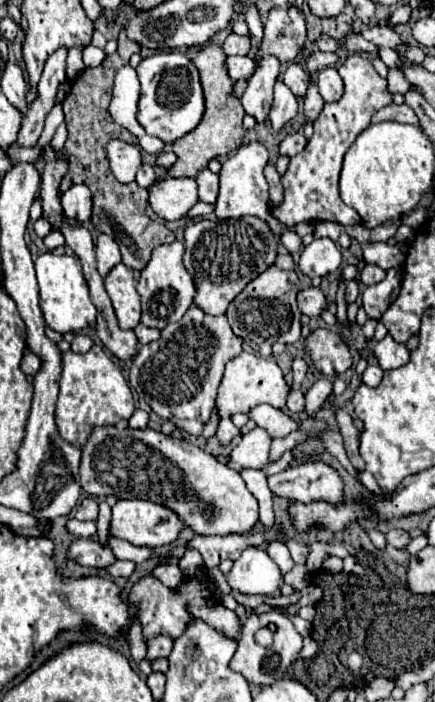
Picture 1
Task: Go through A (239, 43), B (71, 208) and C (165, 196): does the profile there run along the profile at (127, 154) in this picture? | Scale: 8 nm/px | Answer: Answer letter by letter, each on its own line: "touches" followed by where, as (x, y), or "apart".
A: apart
B: apart
C: apart

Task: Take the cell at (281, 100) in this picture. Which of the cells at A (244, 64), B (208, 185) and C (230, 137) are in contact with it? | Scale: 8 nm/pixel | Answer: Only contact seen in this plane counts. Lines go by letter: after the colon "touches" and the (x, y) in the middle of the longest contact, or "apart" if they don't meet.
A: apart
B: apart
C: apart

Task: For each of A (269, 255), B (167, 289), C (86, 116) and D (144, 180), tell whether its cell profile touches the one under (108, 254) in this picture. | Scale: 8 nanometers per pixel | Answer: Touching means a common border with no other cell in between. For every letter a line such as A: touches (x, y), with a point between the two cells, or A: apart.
A: apart
B: apart
C: touches (114, 241)
D: apart

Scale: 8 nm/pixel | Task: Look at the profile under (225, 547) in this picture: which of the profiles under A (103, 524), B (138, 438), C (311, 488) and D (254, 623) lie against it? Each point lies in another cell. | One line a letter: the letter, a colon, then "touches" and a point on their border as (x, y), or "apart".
A: apart
B: touches (225, 535)
C: apart
D: apart

